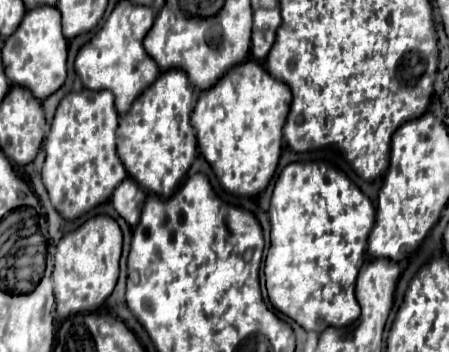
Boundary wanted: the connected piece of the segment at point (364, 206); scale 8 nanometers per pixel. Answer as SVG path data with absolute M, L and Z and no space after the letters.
M328 160L290 162L276 178L268 214L272 222L272 242L266 256L264 274L268 298L274 308L296 320L304 330L314 330L318 334L328 326L342 328L352 324L360 316L354 284L358 270L364 264L366 240L374 224L374 206L370 198Z

